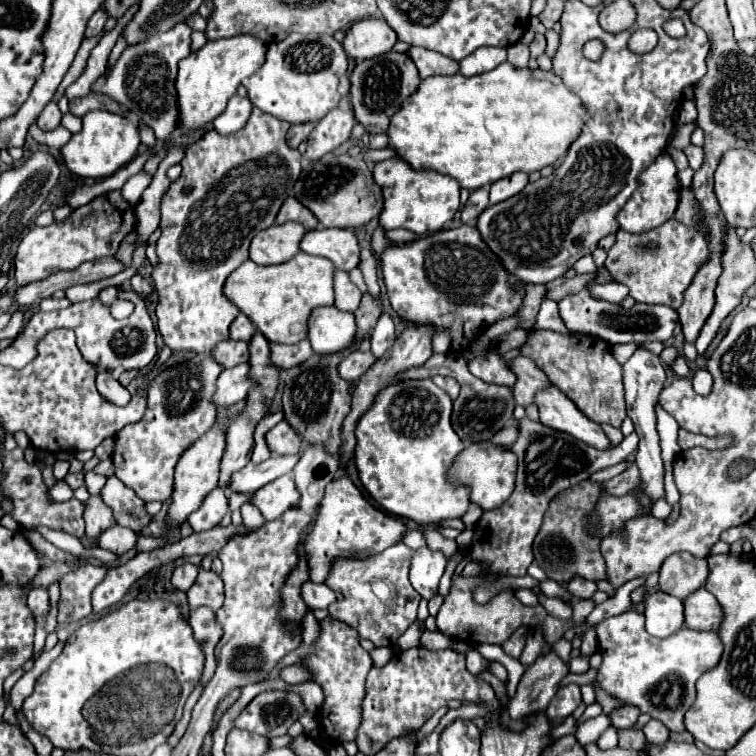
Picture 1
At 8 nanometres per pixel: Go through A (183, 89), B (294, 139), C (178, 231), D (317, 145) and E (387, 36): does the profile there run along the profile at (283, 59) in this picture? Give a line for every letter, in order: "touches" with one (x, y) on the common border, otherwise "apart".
A: touches (259, 68)
B: touches (303, 122)
C: touches (272, 115)
D: touches (328, 111)
E: touches (344, 49)

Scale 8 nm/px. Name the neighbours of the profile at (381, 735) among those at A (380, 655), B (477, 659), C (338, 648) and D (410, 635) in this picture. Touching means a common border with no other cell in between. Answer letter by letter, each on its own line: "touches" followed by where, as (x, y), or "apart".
A: touches (386, 663)
B: touches (468, 670)
C: touches (363, 700)
D: touches (407, 648)

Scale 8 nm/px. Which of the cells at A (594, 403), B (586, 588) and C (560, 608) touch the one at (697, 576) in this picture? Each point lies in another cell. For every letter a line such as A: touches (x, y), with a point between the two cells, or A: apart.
A: apart
B: apart
C: apart

